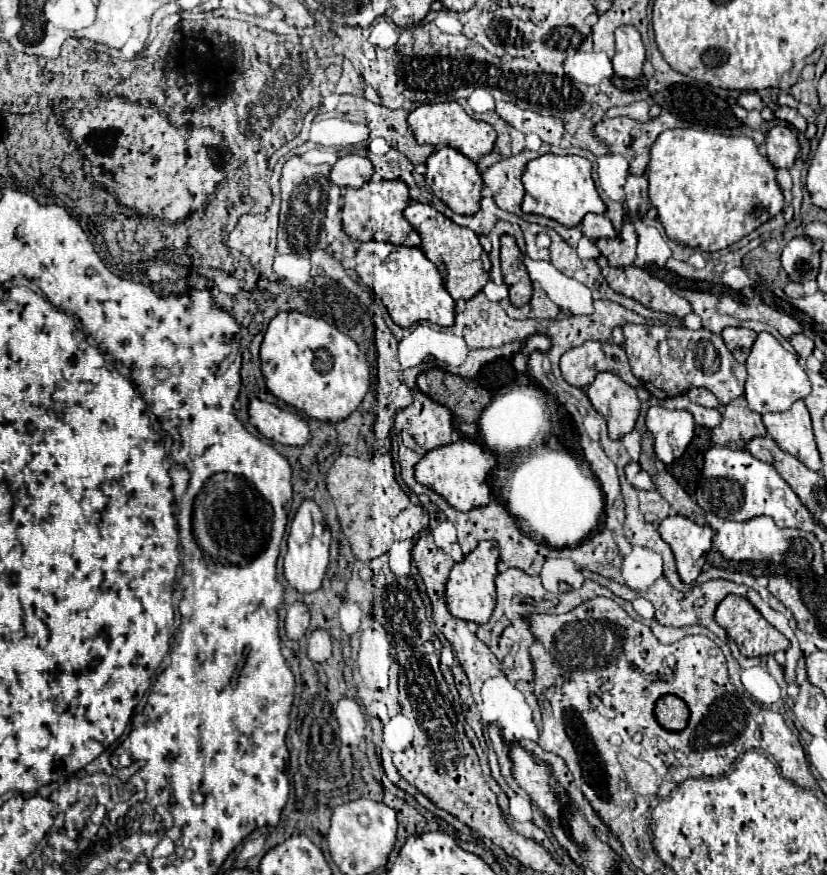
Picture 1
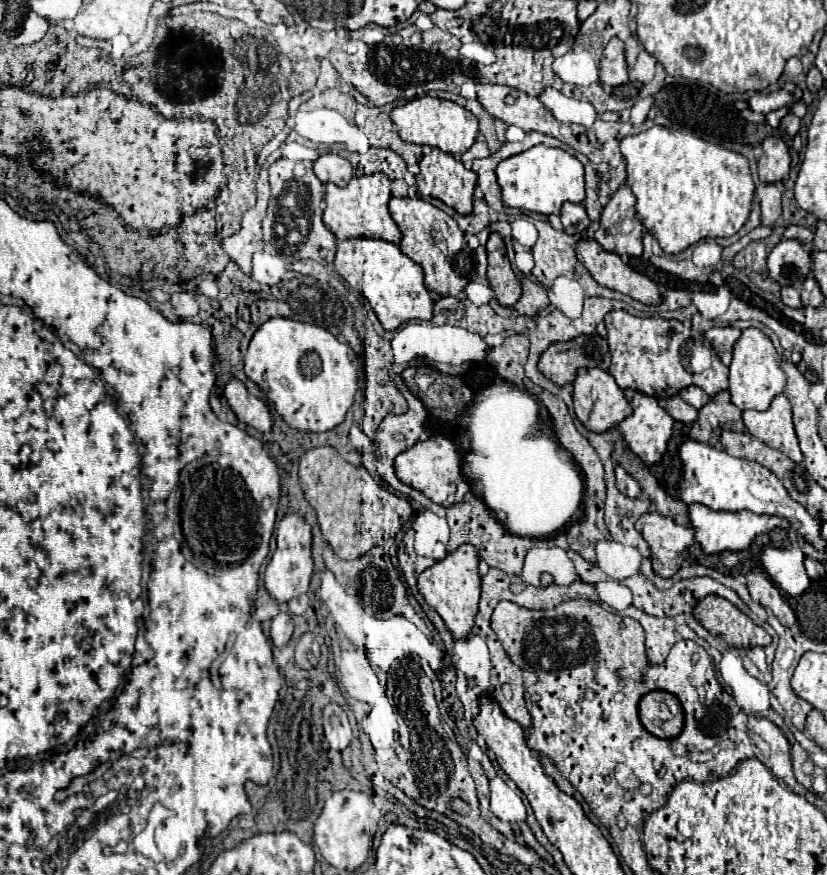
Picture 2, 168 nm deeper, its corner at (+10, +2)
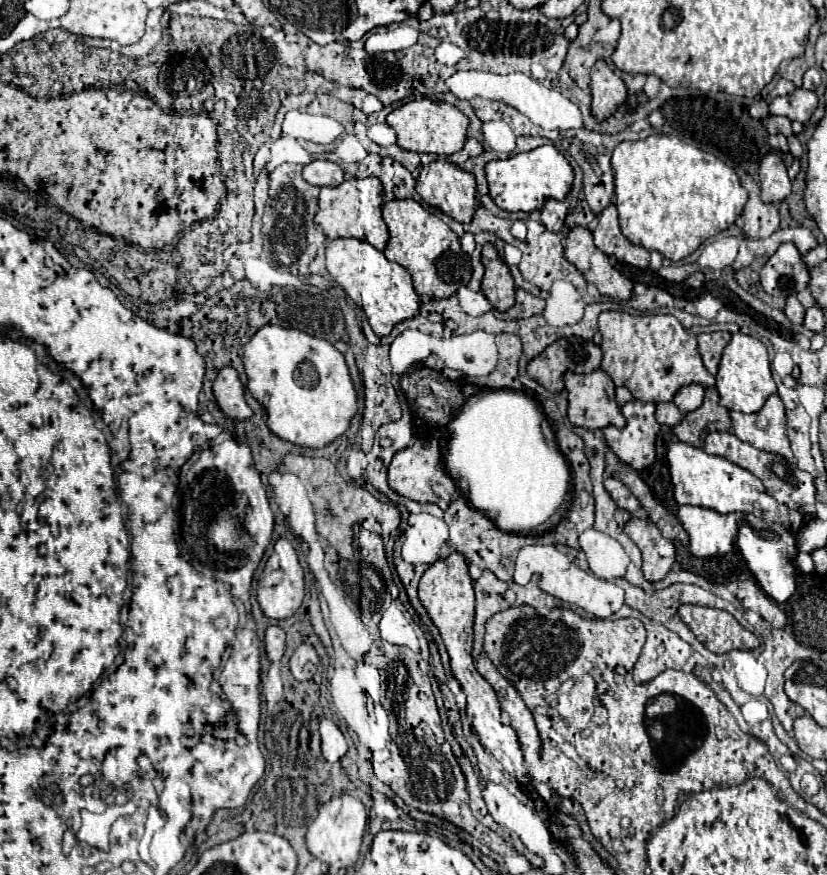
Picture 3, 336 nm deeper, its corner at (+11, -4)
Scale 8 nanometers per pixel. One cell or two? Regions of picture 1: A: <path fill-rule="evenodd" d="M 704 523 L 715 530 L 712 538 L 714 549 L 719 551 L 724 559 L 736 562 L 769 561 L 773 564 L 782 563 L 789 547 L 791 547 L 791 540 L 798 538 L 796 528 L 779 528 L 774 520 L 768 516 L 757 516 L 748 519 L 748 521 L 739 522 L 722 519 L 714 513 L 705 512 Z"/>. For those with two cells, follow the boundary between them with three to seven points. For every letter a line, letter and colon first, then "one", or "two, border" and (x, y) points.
A: one

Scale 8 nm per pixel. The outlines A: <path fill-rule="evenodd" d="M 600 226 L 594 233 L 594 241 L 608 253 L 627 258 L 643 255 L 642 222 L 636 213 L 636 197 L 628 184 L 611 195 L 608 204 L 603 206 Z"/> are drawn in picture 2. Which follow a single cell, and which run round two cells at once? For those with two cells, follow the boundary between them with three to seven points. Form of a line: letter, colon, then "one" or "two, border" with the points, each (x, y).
A: one

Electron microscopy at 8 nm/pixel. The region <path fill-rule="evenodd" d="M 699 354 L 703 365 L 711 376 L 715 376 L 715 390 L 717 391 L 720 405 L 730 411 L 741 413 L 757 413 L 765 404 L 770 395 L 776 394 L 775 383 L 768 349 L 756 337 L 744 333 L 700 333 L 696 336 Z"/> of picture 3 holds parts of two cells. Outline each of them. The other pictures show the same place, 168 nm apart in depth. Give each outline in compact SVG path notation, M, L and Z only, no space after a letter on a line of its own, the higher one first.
M715 331L715 333L700 333L696 336L699 354L703 365L711 376L717 375L721 354L729 343L732 334L727 331Z
M741 332L732 334L729 343L723 349L717 375L715 375L714 386L720 405L729 412L757 413L767 398L777 391L769 361L768 349L759 339Z

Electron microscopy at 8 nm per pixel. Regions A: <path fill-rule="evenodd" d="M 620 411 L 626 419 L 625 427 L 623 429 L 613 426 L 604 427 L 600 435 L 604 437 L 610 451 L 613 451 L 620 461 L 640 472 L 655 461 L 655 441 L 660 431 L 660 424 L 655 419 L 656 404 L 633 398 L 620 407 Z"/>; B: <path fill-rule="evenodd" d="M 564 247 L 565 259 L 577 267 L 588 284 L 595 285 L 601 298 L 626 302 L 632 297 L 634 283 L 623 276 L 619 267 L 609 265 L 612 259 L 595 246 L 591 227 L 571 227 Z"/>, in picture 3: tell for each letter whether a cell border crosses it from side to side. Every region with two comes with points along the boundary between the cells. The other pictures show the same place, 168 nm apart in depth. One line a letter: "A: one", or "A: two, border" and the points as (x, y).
A: one
B: one

